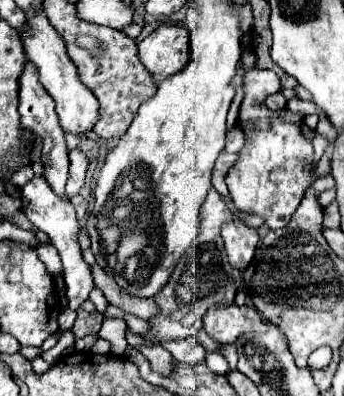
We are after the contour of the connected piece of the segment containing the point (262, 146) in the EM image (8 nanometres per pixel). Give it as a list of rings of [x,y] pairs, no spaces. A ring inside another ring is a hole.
[[[253,69],[245,73],[245,99],[239,109],[239,121],[247,135],[247,145],[225,179],[235,209],[241,215],[261,215],[269,229],[281,229],[291,221],[313,181],[309,175],[313,165],[305,163],[313,157],[313,145],[301,135],[303,117],[285,109],[269,113],[263,105],[265,97],[281,89],[279,76],[273,71]]]

